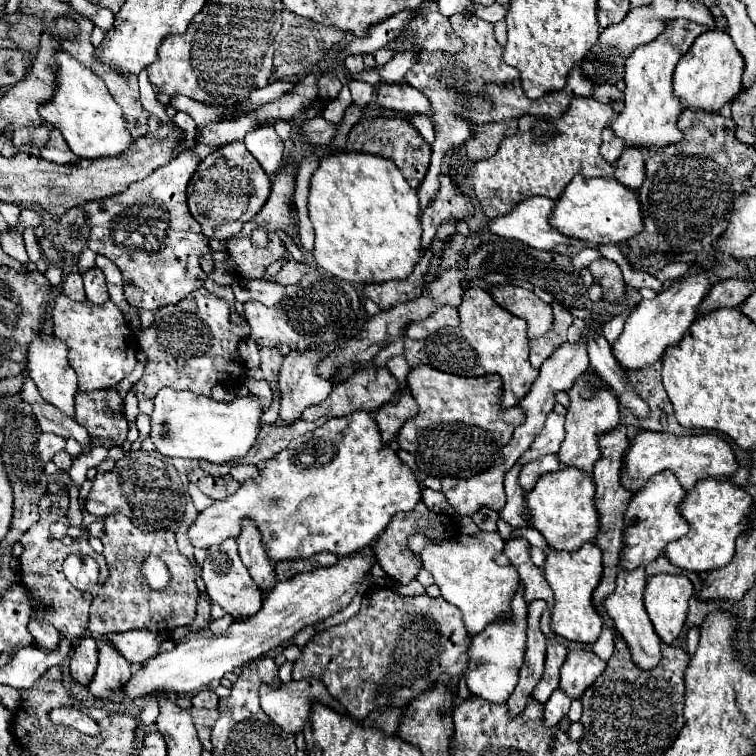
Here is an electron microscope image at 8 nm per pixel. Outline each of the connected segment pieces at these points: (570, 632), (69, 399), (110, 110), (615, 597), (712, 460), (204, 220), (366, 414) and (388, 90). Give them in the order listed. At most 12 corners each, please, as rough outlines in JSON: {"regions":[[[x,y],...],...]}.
{"regions":[[[602,551],[546,553],[554,591],[552,631],[594,643],[602,617],[592,593],[602,579]],[[54,333],[28,345],[28,373],[48,403],[74,417],[76,373]],[[56,51],[56,89],[38,107],[82,159],[132,137],[106,85]],[[618,565],[602,605],[634,663],[660,661],[660,637],[644,607],[646,573]],[[638,431],[624,457],[632,493],[670,469],[684,489],[740,463],[718,435]],[[242,141],[196,171],[188,207],[228,239],[266,203],[270,177]],[[370,411],[292,439],[188,529],[350,555],[420,501]],[[406,83],[378,85],[376,103],[398,115],[430,115],[430,99]]]}

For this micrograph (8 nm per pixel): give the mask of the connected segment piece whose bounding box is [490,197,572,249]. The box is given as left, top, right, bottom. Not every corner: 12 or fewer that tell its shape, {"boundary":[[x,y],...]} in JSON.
{"boundary":[[530,197],[490,231],[536,249],[570,245],[550,225],[554,199]]}

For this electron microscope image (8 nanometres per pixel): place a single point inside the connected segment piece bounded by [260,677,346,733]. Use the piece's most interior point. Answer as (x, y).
(288, 705)

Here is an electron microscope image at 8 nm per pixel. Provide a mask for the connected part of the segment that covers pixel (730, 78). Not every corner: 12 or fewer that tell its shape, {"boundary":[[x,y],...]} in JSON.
{"boundary":[[726,31],[696,37],[674,71],[684,109],[716,111],[742,89]]}

